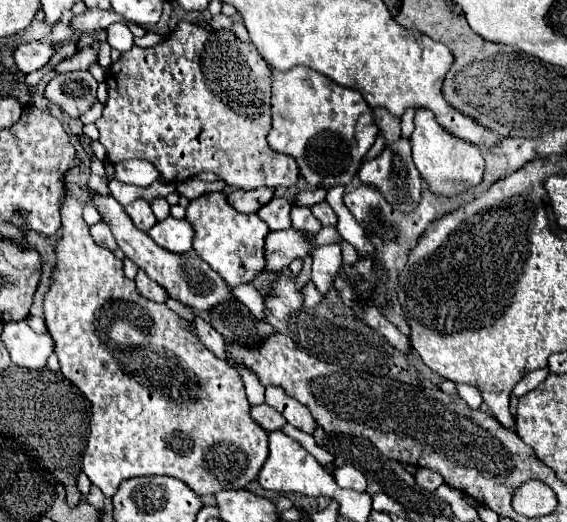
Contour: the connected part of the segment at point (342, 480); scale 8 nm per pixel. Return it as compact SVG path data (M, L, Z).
M346 464L346 466L340 466L334 474L336 478L336 484L340 488L352 488L356 492L366 492L366 478L362 472L358 472L354 466Z

